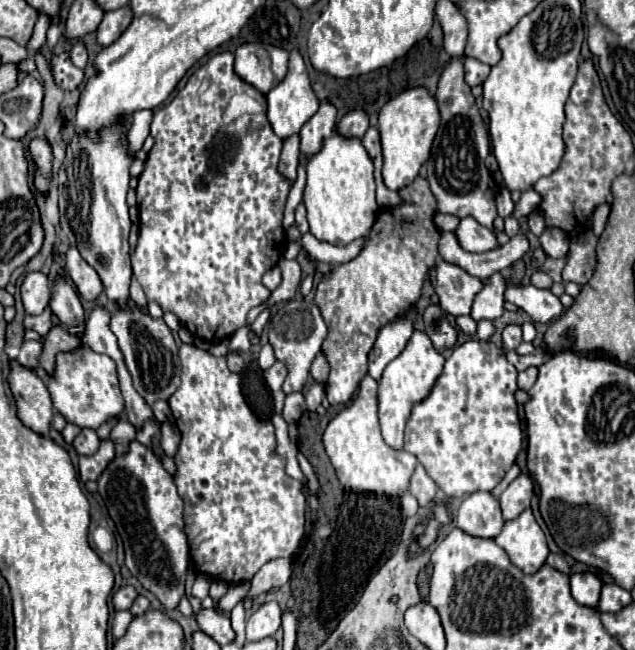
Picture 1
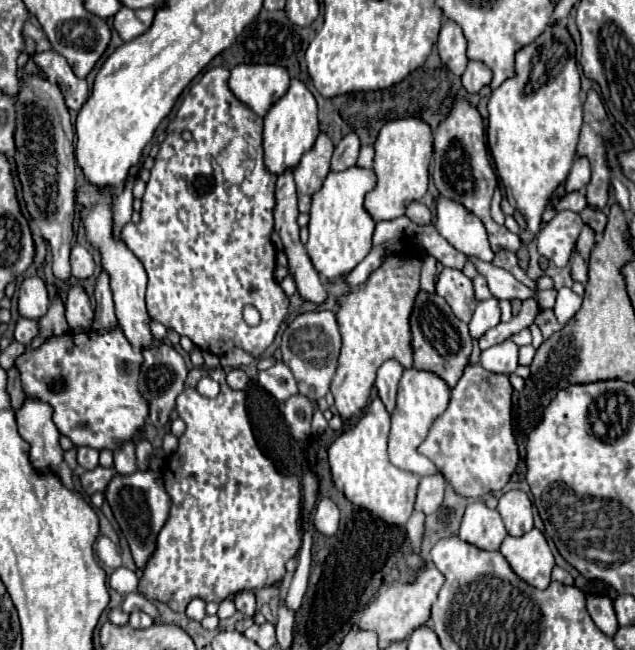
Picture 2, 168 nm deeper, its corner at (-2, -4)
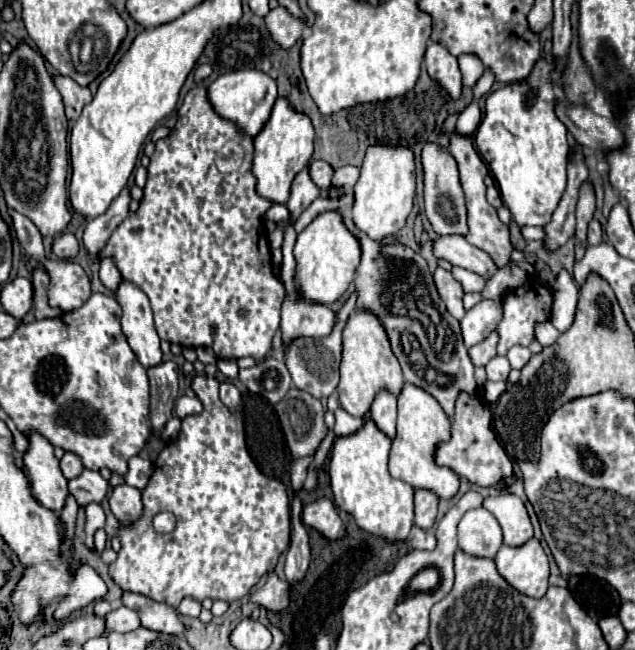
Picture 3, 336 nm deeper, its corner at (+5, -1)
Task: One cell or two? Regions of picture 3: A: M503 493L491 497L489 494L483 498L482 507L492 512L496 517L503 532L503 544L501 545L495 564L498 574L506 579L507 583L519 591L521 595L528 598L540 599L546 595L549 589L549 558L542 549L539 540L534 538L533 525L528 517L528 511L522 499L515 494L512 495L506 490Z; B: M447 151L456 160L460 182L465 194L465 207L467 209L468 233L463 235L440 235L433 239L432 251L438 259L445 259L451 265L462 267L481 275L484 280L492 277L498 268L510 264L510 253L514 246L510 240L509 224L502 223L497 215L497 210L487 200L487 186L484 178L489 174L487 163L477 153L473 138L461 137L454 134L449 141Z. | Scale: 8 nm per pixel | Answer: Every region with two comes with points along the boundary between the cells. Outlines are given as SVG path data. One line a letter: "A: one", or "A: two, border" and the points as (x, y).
A: two, border (533, 538), (530, 538), (521, 546), (503, 544)
B: two, border (465, 236), (472, 245), (481, 249), (497, 268)

